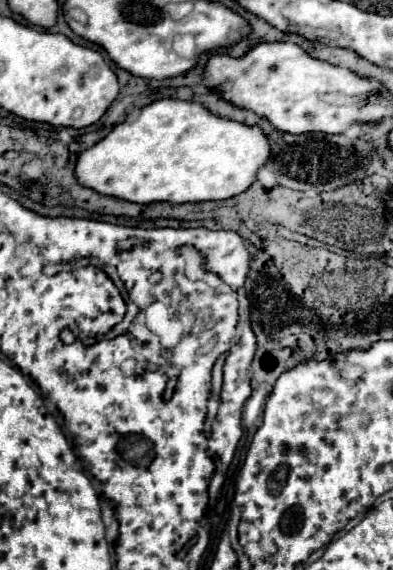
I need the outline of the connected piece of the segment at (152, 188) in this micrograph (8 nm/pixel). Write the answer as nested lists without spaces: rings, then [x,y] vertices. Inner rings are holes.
[[[165,98],[157,100],[141,110],[129,114],[129,118],[115,126],[107,138],[93,148],[79,154],[75,176],[77,180],[93,188],[99,194],[115,196],[127,202],[203,202],[203,200],[227,200],[245,192],[255,180],[259,168],[269,160],[271,144],[259,126],[247,126],[237,120],[221,118],[209,112],[199,102]]]

